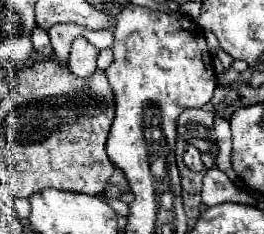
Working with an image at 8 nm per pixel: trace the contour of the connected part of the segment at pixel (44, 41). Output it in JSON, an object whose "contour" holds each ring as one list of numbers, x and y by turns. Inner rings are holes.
{"contour":[[36,27,32,31,32,43,34,43,36,53,40,53,42,57,52,57,52,45,50,45,50,37,48,37,46,31]]}

